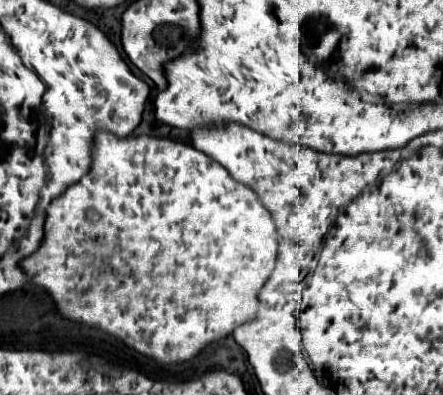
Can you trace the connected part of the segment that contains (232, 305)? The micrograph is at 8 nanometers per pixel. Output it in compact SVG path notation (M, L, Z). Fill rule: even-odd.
M98 130L94 136L92 156L94 158L92 158L90 172L80 182L76 182L76 186L72 186L72 190L68 190L66 194L60 194L58 198L54 198L50 202L50 206L46 210L46 220L44 220L42 248L38 248L38 252L32 254L30 260L22 260L22 268L30 276L30 282L44 288L50 294L56 308L64 316L68 316L76 322L82 322L84 326L92 326L106 334L112 334L118 340L122 340L128 348L136 350L138 354L142 354L146 358L152 358L160 364L188 362L194 356L198 356L200 350L204 350L208 344L230 336L234 328L238 328L240 324L246 324L258 316L260 300L252 300L252 286L260 284L260 288L262 288L264 282L268 280L268 276L272 274L274 264L276 264L278 238L276 238L276 226L274 226L270 212L264 208L260 198L256 194L252 194L252 190L248 186L238 184L216 160L208 158L204 152L200 152L188 144L168 140L168 138L156 138L156 136L120 138L112 132ZM90 210L98 214L96 222L88 220ZM98 238L102 238L102 244L96 242Z

